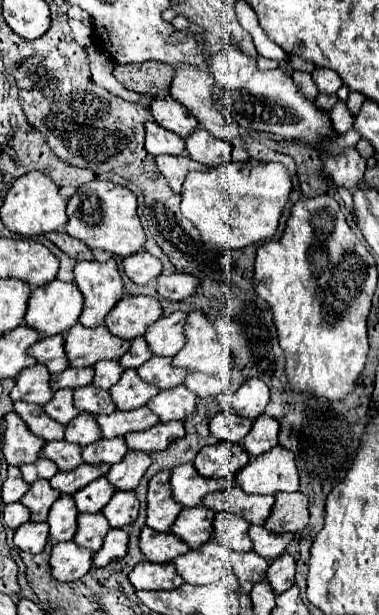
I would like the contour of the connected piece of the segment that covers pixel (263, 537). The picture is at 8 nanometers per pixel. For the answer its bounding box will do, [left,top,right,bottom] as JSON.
[249,524,293,562]

